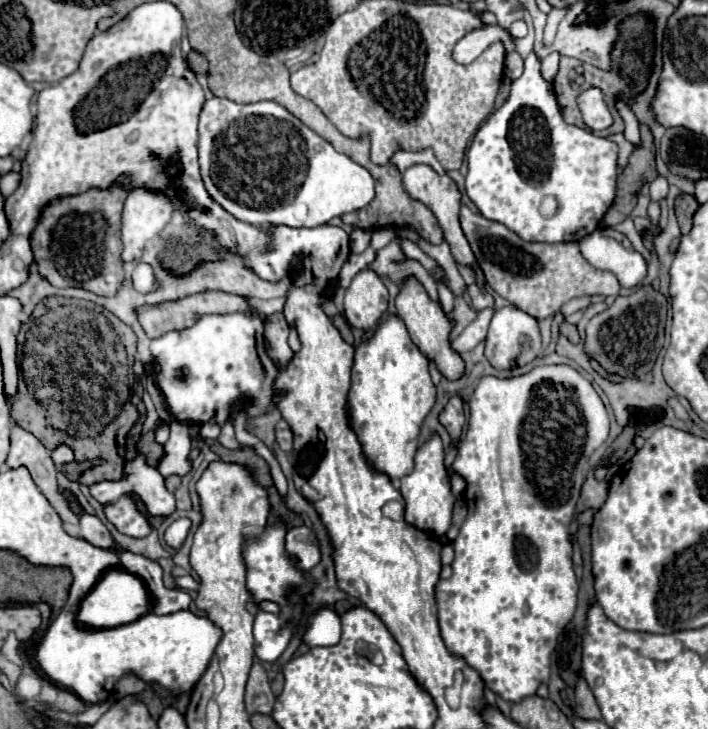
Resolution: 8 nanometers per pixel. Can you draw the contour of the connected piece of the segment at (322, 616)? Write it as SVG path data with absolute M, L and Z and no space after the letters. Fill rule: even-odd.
M322 609L314 615L308 617L310 625L308 631L304 633L304 643L310 647L332 647L340 641L340 617L330 611Z

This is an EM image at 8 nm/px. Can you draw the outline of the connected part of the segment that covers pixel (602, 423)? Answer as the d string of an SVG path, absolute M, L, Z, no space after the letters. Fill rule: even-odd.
M540 365L534 367L530 373L512 377L512 379L498 379L498 377L482 377L478 387L474 389L474 395L470 399L470 425L466 431L466 437L460 441L458 455L454 465L450 467L450 473L458 473L466 479L468 487L464 491L464 501L468 505L468 517L462 525L458 537L452 541L454 547L454 561L452 561L452 577L440 579L436 583L436 605L438 605L438 623L442 631L442 639L450 653L460 655L466 659L470 667L474 667L480 677L486 681L486 685L498 693L506 701L520 701L528 695L534 695L540 683L548 683L550 675L550 653L556 647L556 639L562 633L562 629L570 623L576 611L576 593L578 593L578 581L572 569L572 543L568 539L568 527L574 517L574 507L580 497L580 487L584 483L584 473L588 471L590 455L594 449L598 449L606 437L608 437L608 413L594 391L594 387L574 369L566 365Z

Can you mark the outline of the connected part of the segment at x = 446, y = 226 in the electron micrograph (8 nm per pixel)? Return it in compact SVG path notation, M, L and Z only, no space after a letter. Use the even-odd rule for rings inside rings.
M414 165L414 167L410 167L408 171L404 171L402 183L404 183L404 189L408 191L408 195L410 195L412 199L422 201L422 203L434 213L434 217L438 219L440 229L444 231L444 239L446 239L446 243L450 245L450 253L452 253L454 261L460 263L460 265L470 267L470 269L474 271L474 275L476 275L476 283L478 283L480 287L484 287L484 285L486 285L486 279L484 279L484 275L480 273L480 267L478 267L478 263L476 263L476 259L474 259L474 253L472 253L472 249L470 249L470 245L468 245L468 241L466 241L462 229L460 229L460 221L458 221L458 213L460 213L460 191L458 191L456 183L454 183L448 175L436 175L436 173L432 171L432 167L424 167L424 165Z

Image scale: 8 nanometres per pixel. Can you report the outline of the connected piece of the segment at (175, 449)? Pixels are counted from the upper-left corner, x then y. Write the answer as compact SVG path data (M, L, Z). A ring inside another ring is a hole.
M172 421L170 423L170 439L164 445L166 455L162 457L158 471L164 477L170 475L186 475L190 471L190 461L188 461L188 453L190 453L190 435L188 435L188 425L180 423L180 421Z

